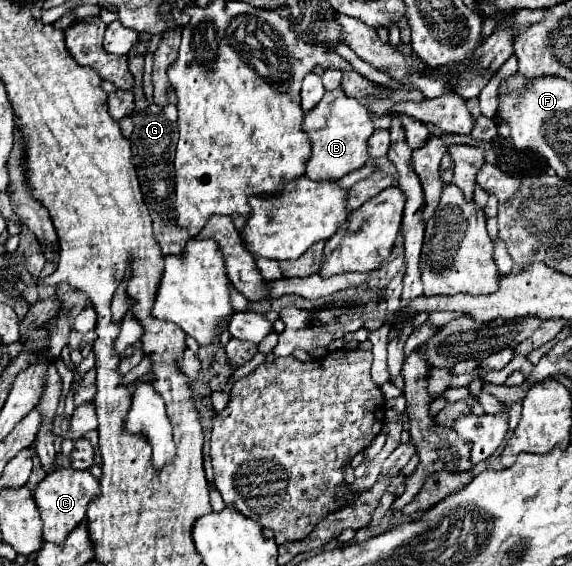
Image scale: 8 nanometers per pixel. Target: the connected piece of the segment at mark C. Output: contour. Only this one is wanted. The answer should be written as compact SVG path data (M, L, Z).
M56 469L52 473L48 473L34 489L34 501L36 507L40 511L40 519L42 519L42 539L44 541L52 541L52 543L62 543L66 539L66 535L80 523L86 519L86 509L88 503L92 501L92 495L96 495L98 489L98 479L86 469L86 471L78 471L78 469Z

